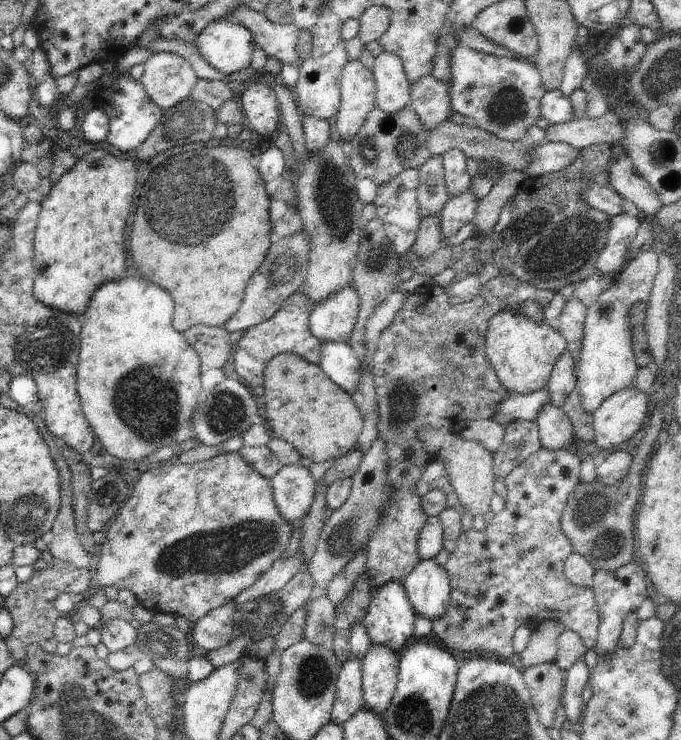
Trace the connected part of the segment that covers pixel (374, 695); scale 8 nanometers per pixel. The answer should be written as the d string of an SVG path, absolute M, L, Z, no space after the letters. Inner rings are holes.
M372 645L362 663L363 707L383 718L395 693L401 654Z

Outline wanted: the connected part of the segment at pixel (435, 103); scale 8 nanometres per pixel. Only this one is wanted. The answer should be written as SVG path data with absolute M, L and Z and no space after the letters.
M431 73L422 76L418 82L411 85L411 106L418 118L422 120L423 126L430 130L438 128L438 124L442 124L452 114L449 83L436 80Z

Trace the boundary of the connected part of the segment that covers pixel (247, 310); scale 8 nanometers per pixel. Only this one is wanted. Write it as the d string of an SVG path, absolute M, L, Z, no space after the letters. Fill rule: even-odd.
M304 228L271 243L264 262L248 281L240 308L222 327L236 337L250 327L272 318L280 310L282 303L298 291L307 279L311 243L312 239Z

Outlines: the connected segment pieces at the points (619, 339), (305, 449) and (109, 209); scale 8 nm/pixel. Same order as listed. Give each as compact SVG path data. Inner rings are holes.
M656 249L641 252L622 272L622 278L618 282L614 280L594 304L587 307L582 347L578 362L575 363L575 392L580 395L580 405L586 414L594 414L606 398L633 384L638 368L632 348L632 328L628 312L636 302L648 303L658 266Z
M280 353L266 366L263 379L265 391L258 400L261 404L261 419L269 427L272 438L288 440L302 457L315 463L334 462L356 448L363 428L360 410L354 404L351 394L342 390L338 383L332 382L319 364L308 362L294 353Z
M92 150L84 155L74 164L74 168L70 168L70 172L66 176L61 176L52 186L50 193L45 196L41 202L41 209L37 220L37 231L34 239L35 255L33 258L33 267L35 270L33 282L33 295L44 305L52 309L68 313L69 315L84 315L88 302L92 300L94 293L104 282L108 280L122 280L126 276L126 252L124 252L124 228L126 228L126 218L130 216L130 204L132 204L132 196L134 196L134 188L136 186L136 168L130 160L124 160L114 157L104 150Z

